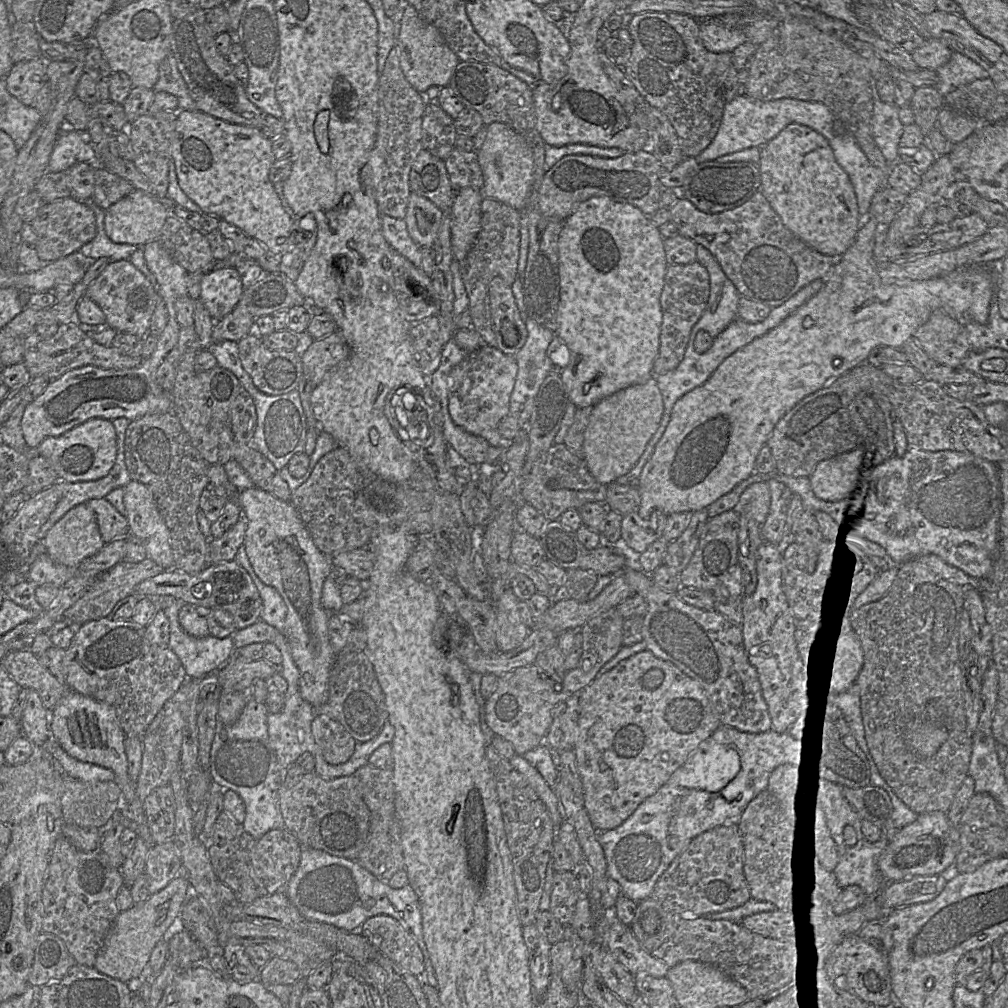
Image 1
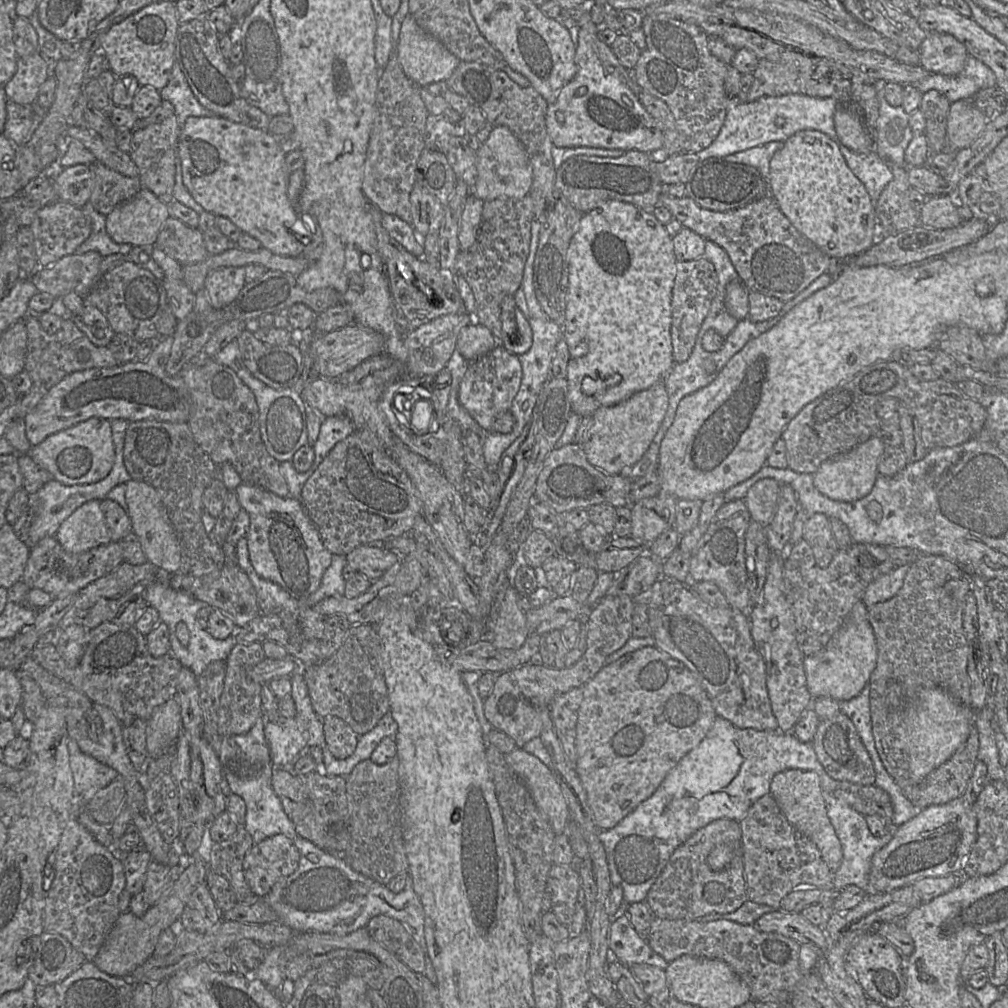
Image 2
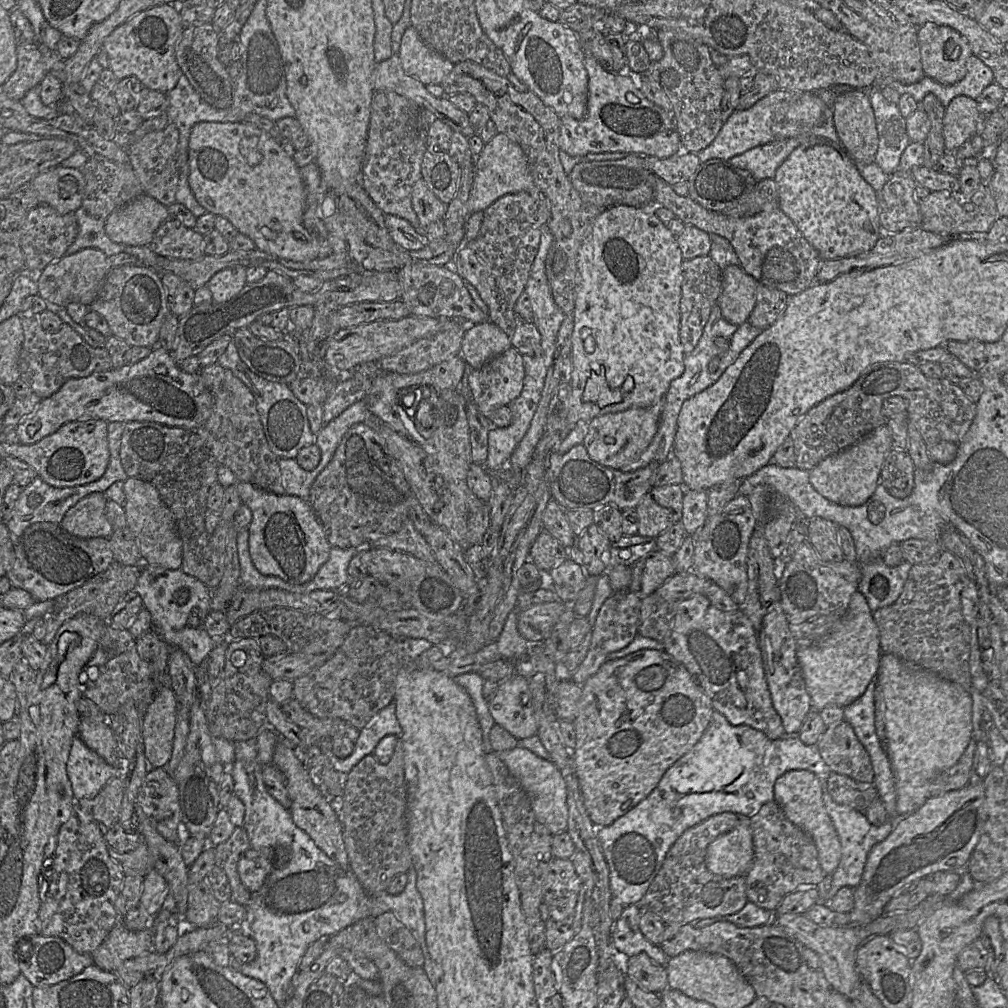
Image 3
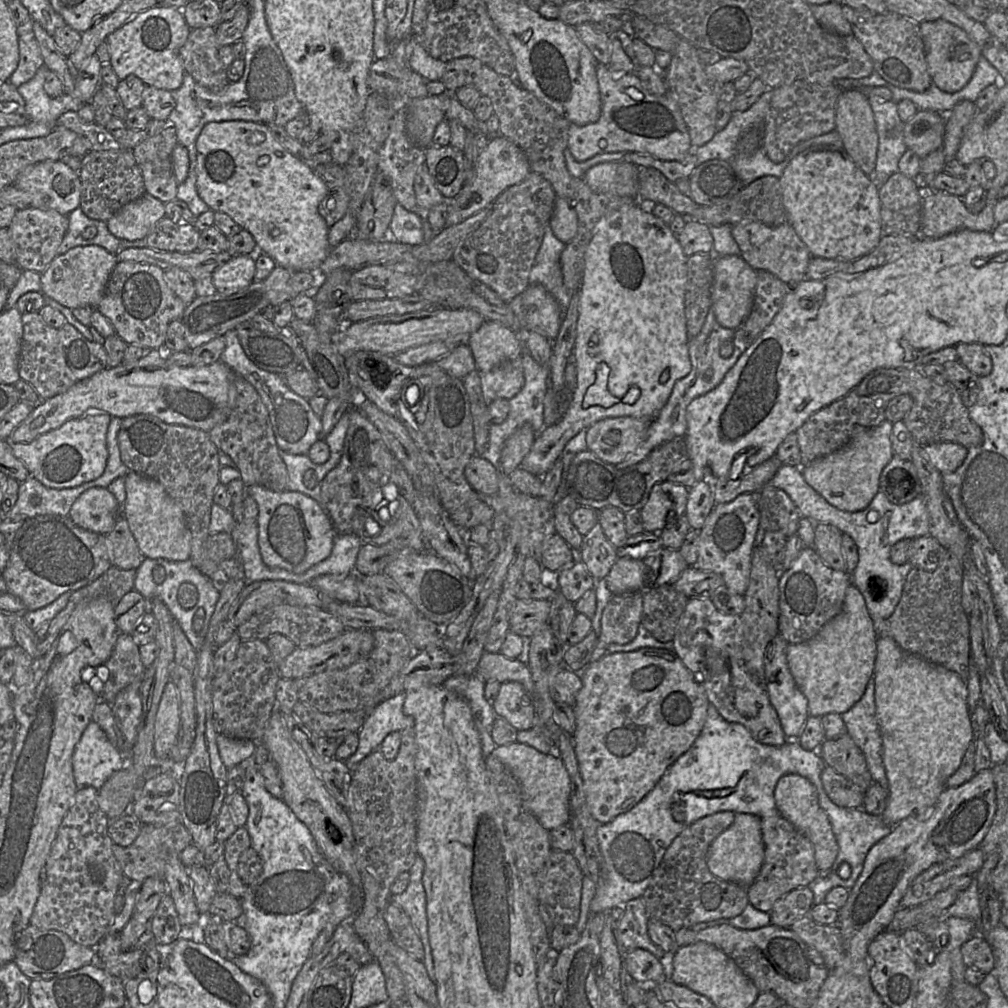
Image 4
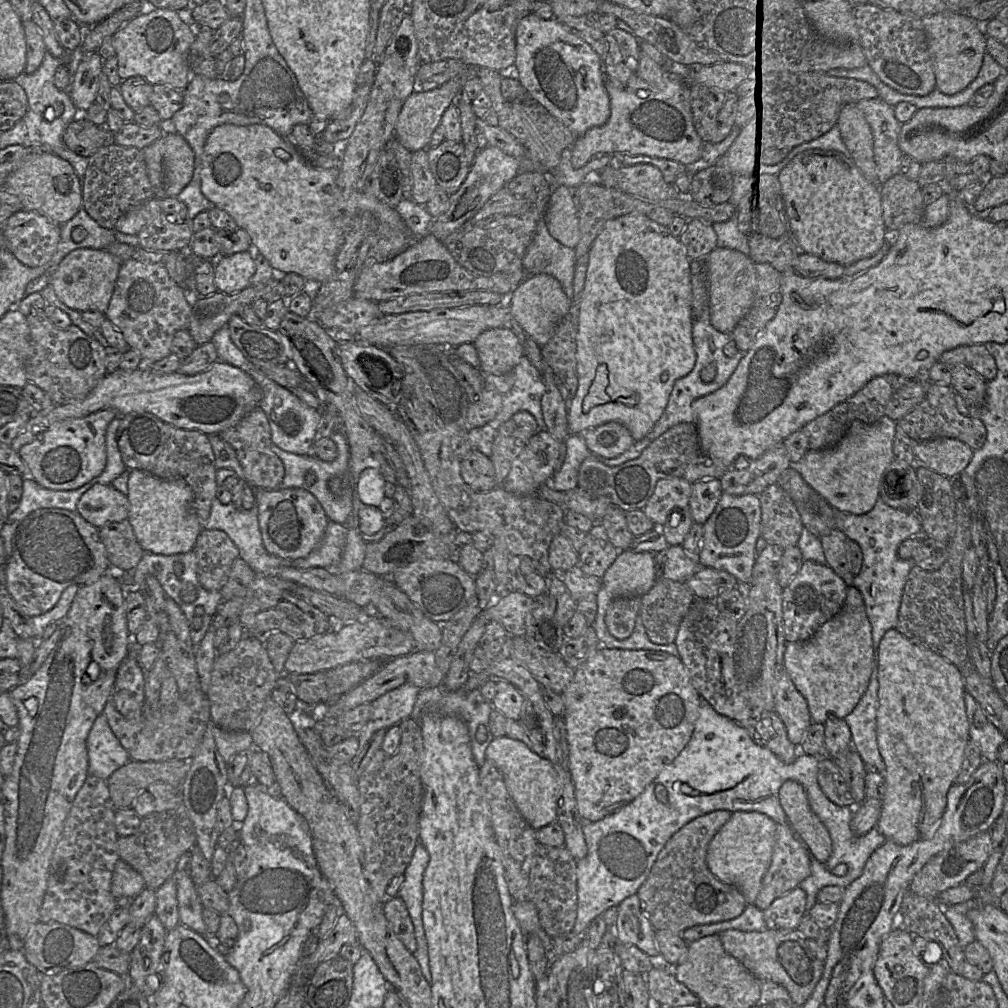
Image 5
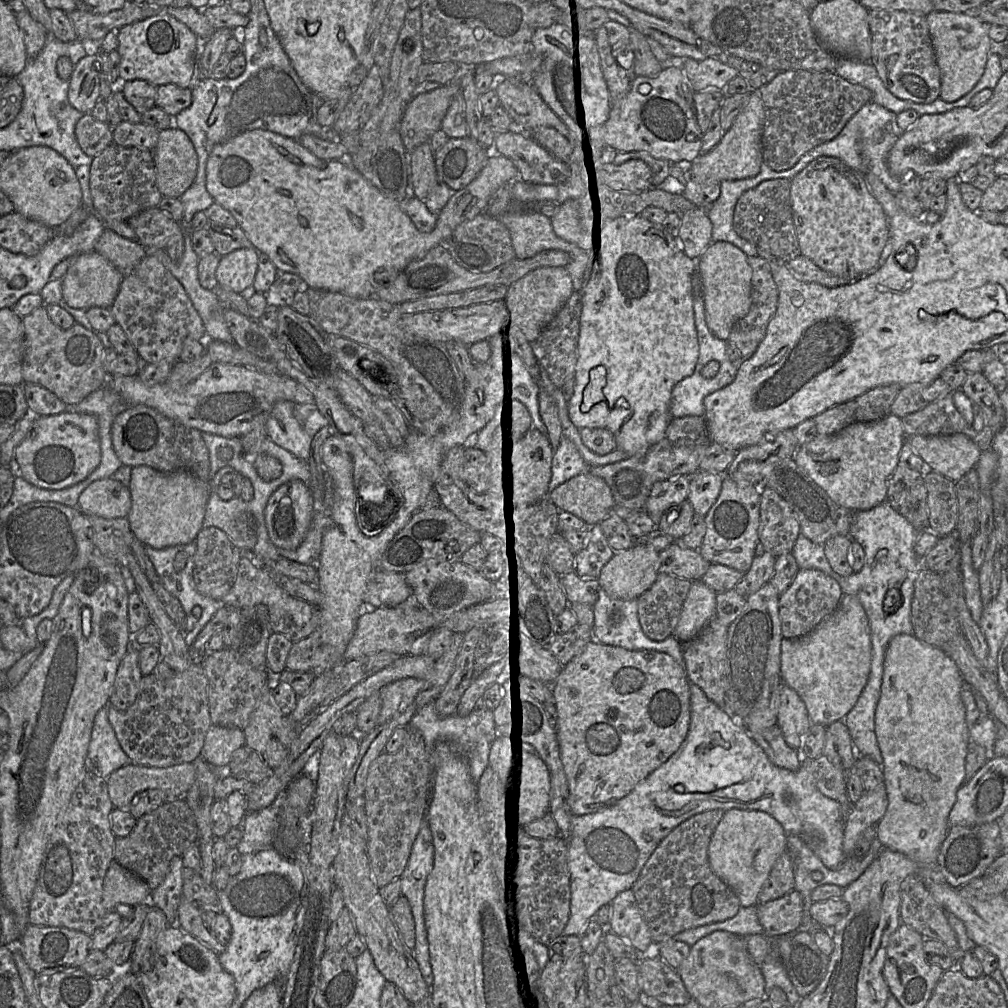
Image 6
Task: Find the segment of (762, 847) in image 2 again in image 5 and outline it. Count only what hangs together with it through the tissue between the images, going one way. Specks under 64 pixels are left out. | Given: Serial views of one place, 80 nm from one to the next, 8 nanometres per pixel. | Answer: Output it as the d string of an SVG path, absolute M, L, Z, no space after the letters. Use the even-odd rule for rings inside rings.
M777 824L770 866L753 903L766 910L772 902L787 894L811 875L810 852L796 837L789 824Z

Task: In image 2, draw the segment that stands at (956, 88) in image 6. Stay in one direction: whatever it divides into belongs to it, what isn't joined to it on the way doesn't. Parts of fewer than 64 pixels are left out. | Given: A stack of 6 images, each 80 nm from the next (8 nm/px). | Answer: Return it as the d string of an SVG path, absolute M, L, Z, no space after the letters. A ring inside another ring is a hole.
M928 32L919 48L920 66L930 74L954 76L959 74L969 55L966 47L954 36Z

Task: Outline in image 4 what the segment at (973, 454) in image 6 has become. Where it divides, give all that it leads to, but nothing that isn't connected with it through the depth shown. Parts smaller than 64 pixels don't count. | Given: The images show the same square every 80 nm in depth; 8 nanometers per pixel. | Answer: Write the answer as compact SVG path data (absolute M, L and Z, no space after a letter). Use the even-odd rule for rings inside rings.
M938 442L924 445L921 455L941 474L955 471L962 465L968 453L963 445L954 442Z

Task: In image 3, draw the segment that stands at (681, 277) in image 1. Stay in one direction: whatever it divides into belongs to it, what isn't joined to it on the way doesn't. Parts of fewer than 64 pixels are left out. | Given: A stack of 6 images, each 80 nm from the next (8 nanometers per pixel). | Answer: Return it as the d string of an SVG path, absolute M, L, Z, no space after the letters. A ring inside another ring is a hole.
M709 255L683 261L679 337L685 355L690 354L694 350L702 335L710 312L717 303L722 289L721 272L716 262Z

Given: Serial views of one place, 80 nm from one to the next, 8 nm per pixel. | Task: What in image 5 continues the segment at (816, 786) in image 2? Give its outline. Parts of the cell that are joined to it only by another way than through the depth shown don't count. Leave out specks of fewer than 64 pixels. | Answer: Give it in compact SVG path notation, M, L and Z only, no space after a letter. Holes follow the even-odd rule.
M785 781L778 792L787 823L810 854L826 863L832 853L832 840L827 828L811 810L804 788L796 781Z

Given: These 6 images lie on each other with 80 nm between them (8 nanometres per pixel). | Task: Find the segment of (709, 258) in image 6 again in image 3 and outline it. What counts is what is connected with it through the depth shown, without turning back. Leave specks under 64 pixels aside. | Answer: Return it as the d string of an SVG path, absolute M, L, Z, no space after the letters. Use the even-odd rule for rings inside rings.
M729 265L722 272L722 289L717 303L722 316L737 326L748 321L756 302L758 282L740 265Z

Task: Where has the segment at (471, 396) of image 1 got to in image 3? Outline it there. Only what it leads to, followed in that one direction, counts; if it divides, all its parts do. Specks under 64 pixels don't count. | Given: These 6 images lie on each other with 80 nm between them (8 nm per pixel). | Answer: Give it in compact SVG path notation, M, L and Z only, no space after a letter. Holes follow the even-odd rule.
M513 347L479 369L469 369L467 385L479 411L487 418L495 409L507 406L523 389L522 355Z

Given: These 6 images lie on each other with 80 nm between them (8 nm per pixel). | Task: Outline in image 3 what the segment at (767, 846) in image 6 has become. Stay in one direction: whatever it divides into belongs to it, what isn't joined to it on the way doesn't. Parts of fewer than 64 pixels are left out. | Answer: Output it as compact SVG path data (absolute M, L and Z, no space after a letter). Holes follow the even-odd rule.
M739 817L739 824L730 832L718 836L707 848L706 867L723 878L746 876L754 859L754 846L750 818Z

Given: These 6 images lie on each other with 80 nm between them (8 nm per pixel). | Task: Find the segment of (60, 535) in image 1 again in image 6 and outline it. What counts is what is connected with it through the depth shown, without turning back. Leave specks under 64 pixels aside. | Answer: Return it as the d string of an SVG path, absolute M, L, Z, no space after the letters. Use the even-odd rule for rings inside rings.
M112 477L99 479L82 492L78 507L87 516L126 518L132 507L131 493Z

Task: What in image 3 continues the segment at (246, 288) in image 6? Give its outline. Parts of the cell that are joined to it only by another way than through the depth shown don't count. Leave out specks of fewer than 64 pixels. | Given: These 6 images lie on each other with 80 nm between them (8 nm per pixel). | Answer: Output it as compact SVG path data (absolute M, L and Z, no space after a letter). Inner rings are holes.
M235 265L218 271L206 284L212 293L212 301L222 303L237 295L247 284L247 267Z

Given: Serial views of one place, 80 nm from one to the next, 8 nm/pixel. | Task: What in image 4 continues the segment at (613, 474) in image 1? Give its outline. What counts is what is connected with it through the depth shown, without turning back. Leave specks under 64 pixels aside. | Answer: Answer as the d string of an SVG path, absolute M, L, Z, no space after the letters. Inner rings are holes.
M630 416L600 420L586 430L587 448L602 461L617 465L644 440L651 421Z

